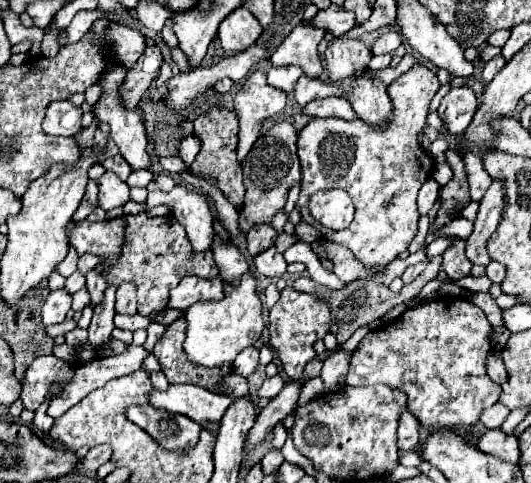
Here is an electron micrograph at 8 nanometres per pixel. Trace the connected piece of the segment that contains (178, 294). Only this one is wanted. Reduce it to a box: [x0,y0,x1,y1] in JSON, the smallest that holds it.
[168,276,224,310]

